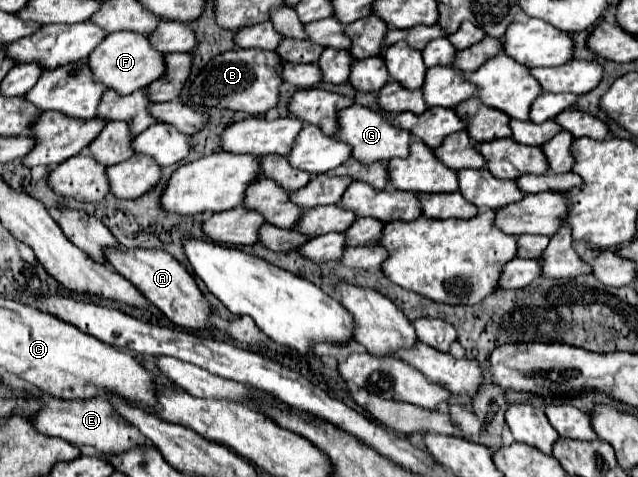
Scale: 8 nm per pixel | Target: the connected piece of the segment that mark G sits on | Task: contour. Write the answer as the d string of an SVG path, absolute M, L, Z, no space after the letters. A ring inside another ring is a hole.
M352 104L350 108L344 108L338 116L340 122L340 132L338 138L346 144L352 146L352 156L358 158L364 164L376 162L376 160L392 160L392 158L406 158L410 152L410 142L412 142L412 134L408 134L408 130L396 128L390 120L386 120L380 112L370 110L366 106L360 104Z

